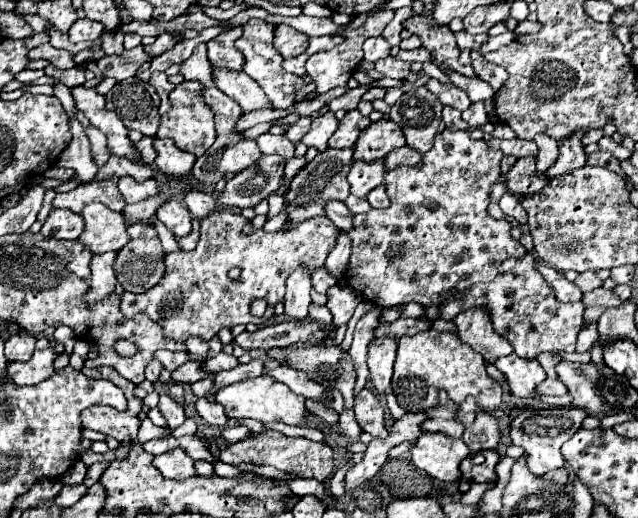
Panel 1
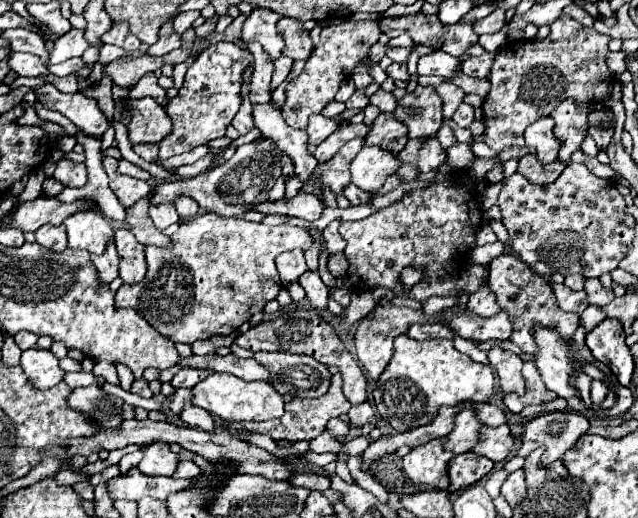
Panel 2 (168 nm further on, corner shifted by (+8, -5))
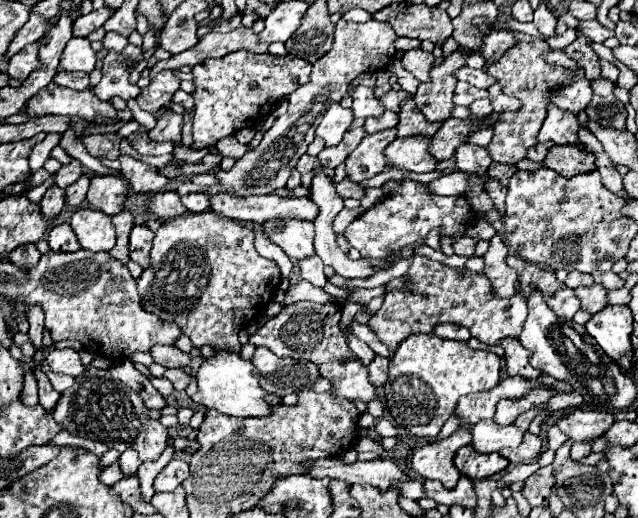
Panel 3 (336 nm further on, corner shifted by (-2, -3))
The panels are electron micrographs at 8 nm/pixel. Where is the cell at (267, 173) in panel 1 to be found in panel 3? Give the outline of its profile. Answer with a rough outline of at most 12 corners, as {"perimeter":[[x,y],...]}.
{"perimeter":[[336,23],[332,49],[262,143],[188,193],[268,195],[314,141],[328,105],[394,59],[388,23]]}

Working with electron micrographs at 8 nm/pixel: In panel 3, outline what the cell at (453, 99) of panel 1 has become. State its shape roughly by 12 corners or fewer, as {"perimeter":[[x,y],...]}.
{"perimeter":[[458,81],[454,103],[468,107],[472,101],[488,97],[488,91]]}

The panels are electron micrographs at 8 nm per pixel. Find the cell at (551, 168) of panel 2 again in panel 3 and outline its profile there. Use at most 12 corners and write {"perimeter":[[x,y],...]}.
{"perimeter":[[556,145],[544,165],[570,179],[594,171],[596,155]]}

